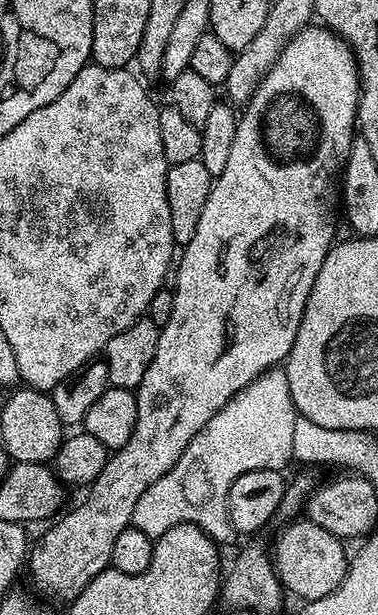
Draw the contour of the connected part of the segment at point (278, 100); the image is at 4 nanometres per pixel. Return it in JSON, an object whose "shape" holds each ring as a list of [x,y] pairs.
{"shape":[[[313,23],[298,31],[283,47],[281,54],[275,59],[273,66],[268,69],[265,76],[258,81],[251,99],[245,102],[237,119],[235,131],[235,144],[231,146],[231,156],[227,158],[227,167],[219,176],[213,178],[213,186],[207,195],[207,204],[203,207],[203,215],[199,215],[199,227],[195,227],[195,236],[191,243],[187,243],[180,250],[179,260],[175,265],[175,277],[177,273],[177,285],[172,286],[173,306],[171,307],[171,319],[167,319],[165,325],[160,326],[159,347],[155,347],[155,359],[151,359],[151,367],[147,367],[147,375],[143,375],[143,383],[136,389],[137,418],[135,419],[135,431],[123,447],[116,450],[110,456],[107,467],[99,471],[99,475],[88,486],[85,498],[81,505],[73,510],[60,514],[58,525],[50,524],[41,542],[32,546],[27,557],[27,570],[33,576],[33,581],[41,589],[46,589],[55,597],[72,599],[81,593],[95,579],[95,575],[110,568],[111,550],[115,547],[115,539],[119,539],[119,531],[130,528],[135,503],[163,475],[175,467],[175,463],[187,451],[187,443],[193,436],[228,403],[235,394],[251,384],[260,373],[280,366],[286,360],[291,347],[297,338],[299,323],[305,314],[305,304],[313,290],[315,275],[319,275],[319,267],[323,267],[323,259],[329,257],[330,249],[334,248],[337,233],[337,217],[333,212],[339,209],[339,178],[345,168],[345,160],[351,151],[355,140],[355,126],[357,125],[357,103],[361,96],[361,75],[357,68],[357,58],[353,56],[353,49],[339,34],[334,33],[328,27]]]}

